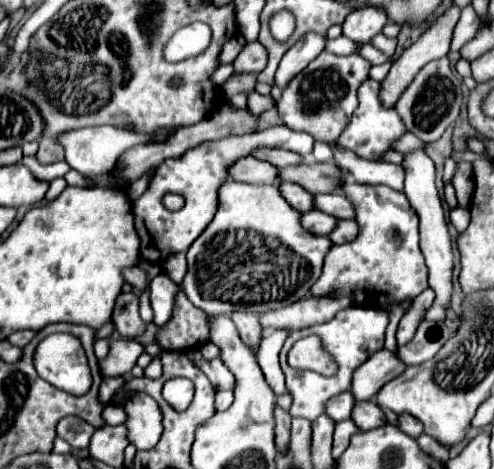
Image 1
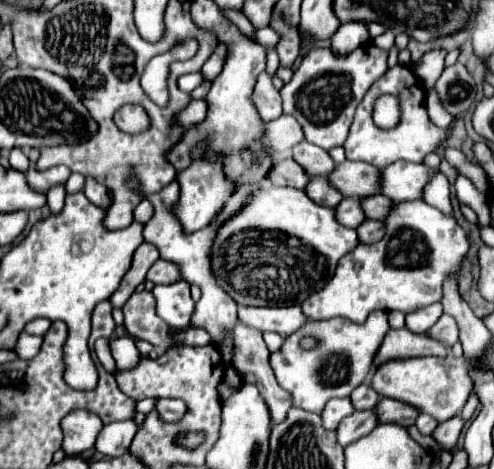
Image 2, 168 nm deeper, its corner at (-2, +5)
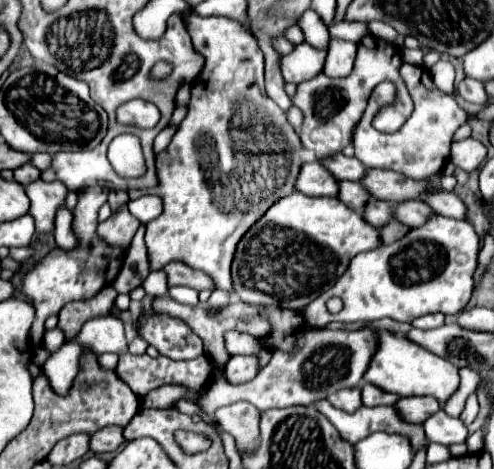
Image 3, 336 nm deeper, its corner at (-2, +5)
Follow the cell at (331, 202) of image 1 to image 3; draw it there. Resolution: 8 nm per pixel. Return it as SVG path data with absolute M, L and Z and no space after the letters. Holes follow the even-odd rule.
M404 201L400 203L400 207L394 211L394 219L402 221L408 227L420 227L424 225L424 221L428 221L428 217L432 217L434 211L430 205L422 203L422 201Z

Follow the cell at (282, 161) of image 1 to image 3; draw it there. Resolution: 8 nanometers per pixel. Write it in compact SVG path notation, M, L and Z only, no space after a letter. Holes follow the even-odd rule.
M342 153L332 155L322 163L340 181L360 181L364 177L364 173L366 173L366 167L356 157L344 157Z

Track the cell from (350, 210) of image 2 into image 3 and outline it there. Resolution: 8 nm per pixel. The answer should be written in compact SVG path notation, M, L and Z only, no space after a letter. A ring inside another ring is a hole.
M370 199L366 209L364 209L364 219L374 225L374 227L384 227L390 219L392 219L392 205L386 201L378 201L378 199Z

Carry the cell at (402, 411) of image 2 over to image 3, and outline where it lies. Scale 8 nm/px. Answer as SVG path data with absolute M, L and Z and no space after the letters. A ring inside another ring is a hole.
M404 397L396 407L410 423L424 423L432 413L440 411L440 403L434 397Z

